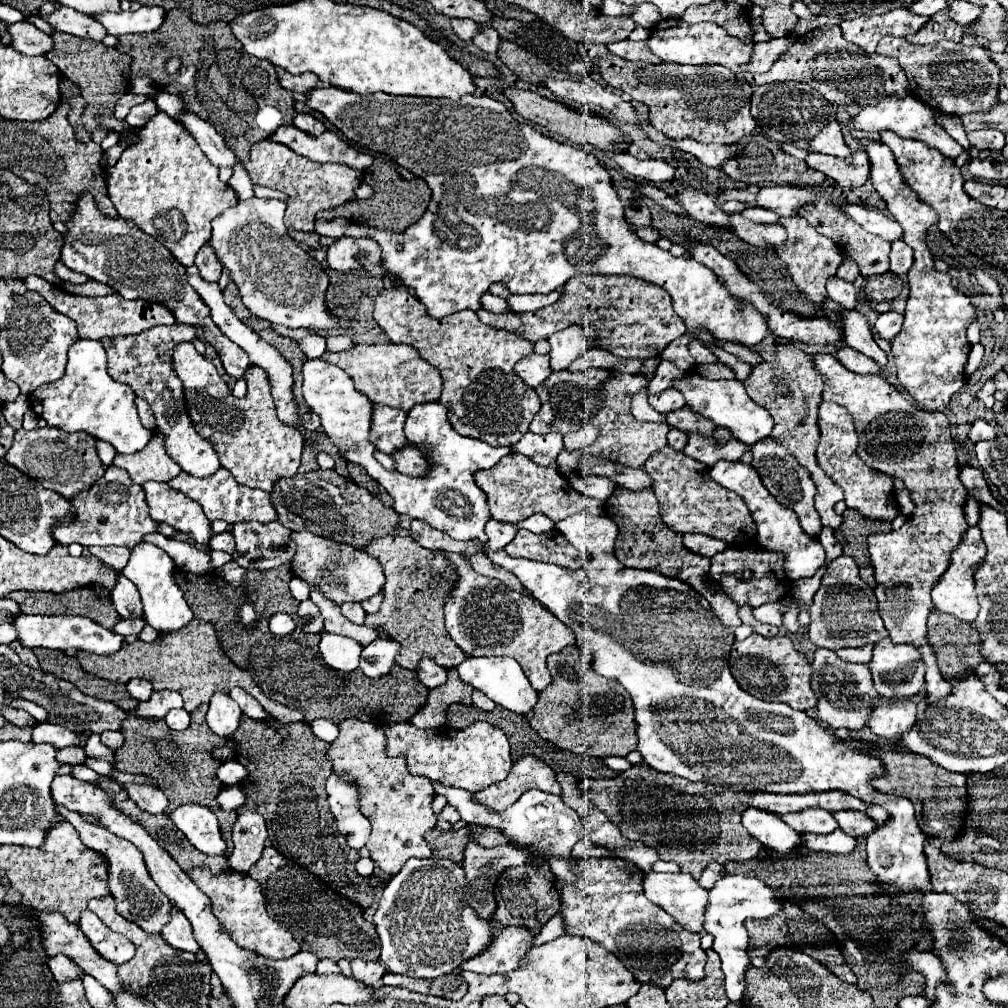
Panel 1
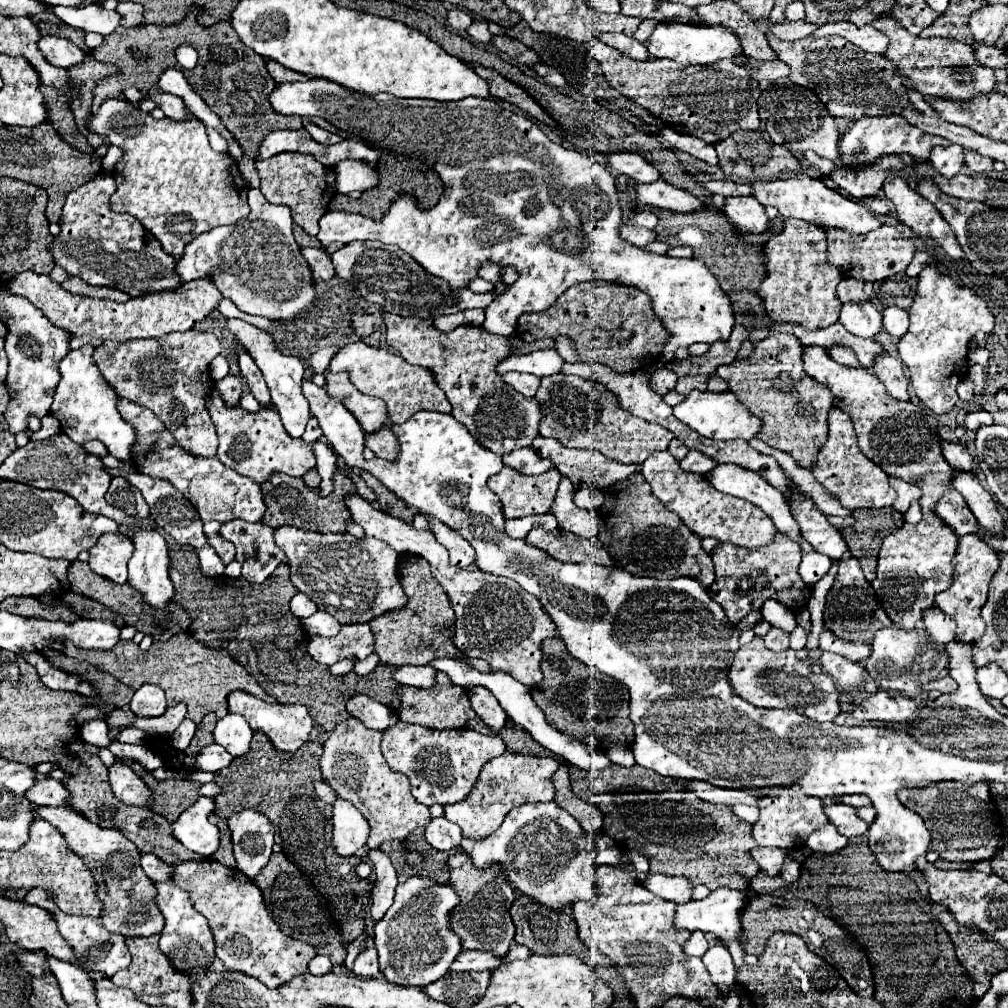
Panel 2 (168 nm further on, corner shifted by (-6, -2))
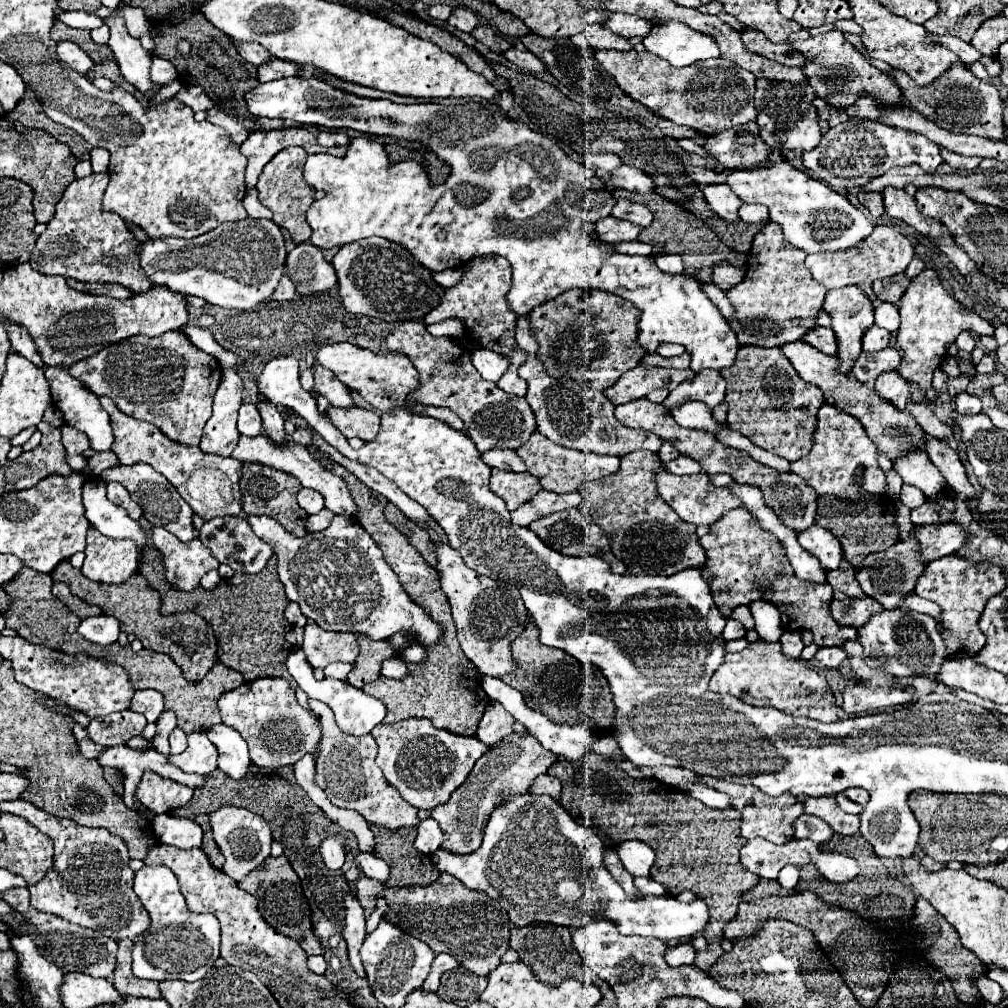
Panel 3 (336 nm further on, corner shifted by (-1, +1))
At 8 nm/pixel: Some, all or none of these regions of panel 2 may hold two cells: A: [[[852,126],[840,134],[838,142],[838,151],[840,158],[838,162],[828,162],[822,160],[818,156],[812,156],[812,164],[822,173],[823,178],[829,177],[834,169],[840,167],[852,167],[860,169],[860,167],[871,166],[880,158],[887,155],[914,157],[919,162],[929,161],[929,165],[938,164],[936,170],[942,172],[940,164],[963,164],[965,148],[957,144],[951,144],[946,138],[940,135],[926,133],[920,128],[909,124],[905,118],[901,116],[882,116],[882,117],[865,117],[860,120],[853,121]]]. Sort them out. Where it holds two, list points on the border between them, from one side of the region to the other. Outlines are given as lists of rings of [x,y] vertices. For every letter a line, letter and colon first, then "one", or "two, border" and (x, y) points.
A: two, border (951, 144), (935, 146), (930, 151), (929, 160)

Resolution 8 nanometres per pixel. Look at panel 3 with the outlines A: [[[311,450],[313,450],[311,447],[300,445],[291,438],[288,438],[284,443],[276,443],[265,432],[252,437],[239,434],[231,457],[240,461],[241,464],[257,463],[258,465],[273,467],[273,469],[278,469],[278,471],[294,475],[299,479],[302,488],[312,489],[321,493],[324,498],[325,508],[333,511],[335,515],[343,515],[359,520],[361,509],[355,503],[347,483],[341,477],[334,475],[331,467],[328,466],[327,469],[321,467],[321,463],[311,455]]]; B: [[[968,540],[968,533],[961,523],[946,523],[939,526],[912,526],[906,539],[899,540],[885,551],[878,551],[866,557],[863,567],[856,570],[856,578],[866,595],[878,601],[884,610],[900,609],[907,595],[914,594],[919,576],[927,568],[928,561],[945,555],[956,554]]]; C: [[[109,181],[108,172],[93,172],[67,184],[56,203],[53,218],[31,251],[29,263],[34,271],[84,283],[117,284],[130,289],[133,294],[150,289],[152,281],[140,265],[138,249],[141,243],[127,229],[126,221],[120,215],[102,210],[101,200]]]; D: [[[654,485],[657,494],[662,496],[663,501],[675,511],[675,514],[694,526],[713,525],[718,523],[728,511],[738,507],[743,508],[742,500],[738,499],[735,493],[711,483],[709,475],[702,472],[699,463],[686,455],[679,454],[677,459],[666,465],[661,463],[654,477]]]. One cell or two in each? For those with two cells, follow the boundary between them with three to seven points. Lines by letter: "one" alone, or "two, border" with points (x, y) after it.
A: one
B: two, border (918, 526), (916, 539), (920, 545), (921, 557), (926, 562)
C: one
D: two, border (666, 465), (671, 472), (679, 475), (701, 472)

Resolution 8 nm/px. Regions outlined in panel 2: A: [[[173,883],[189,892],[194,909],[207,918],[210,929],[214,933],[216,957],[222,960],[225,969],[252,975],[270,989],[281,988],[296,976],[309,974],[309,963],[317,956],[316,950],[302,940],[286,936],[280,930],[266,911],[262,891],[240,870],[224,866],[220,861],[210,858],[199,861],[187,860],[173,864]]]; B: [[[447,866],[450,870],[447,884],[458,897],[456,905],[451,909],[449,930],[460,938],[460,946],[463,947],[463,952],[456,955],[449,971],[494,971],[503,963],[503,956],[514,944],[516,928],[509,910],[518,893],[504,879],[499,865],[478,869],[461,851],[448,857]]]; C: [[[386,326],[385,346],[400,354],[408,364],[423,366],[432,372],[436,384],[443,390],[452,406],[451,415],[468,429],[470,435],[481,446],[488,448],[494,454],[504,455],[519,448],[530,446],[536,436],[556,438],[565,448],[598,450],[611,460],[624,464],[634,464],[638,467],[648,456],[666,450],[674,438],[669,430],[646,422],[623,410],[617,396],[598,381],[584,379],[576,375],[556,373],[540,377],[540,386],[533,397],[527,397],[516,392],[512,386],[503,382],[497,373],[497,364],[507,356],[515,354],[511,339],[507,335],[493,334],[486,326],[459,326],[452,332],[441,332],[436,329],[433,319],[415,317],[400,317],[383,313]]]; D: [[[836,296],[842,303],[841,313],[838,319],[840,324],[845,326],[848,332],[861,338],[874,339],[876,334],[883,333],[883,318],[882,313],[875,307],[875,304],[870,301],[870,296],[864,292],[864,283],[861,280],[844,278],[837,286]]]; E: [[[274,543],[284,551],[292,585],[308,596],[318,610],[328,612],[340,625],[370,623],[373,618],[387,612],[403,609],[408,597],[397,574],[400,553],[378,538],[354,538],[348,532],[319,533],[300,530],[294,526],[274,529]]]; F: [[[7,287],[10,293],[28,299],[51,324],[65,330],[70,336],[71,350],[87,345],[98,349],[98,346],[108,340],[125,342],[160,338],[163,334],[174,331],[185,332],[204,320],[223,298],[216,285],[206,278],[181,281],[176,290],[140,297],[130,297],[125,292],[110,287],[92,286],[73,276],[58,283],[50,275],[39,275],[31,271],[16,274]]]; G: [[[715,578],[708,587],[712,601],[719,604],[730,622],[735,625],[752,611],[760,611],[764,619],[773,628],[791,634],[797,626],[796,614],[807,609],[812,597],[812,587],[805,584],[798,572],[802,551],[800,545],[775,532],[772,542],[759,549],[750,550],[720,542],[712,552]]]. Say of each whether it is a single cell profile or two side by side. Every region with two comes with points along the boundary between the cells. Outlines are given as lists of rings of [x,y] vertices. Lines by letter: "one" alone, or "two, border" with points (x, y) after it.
A: one
B: two, border (463, 951), (468, 949), (487, 950), (502, 957)
C: two, border (533, 396), (538, 403), (541, 414), (538, 422), (539, 435)
D: two, border (869, 300), (860, 302), (847, 301), (842, 304)
E: one
F: two, border (61, 283), (65, 289), (74, 294), (107, 298), (118, 302), (126, 301), (130, 298)
G: two, border (759, 610), (770, 598), (776, 599), (795, 614)

